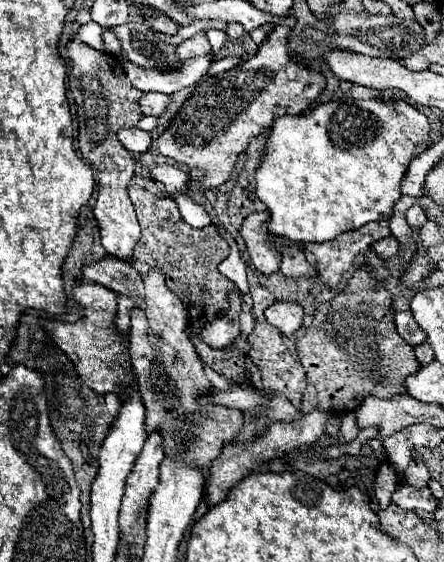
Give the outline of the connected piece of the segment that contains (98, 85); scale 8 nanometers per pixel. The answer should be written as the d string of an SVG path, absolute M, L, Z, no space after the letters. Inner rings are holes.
M71 41L67 45L69 59L73 63L69 75L69 89L77 103L77 119L79 119L79 151L89 165L99 173L97 175L97 201L95 201L95 217L101 229L101 243L109 255L131 261L133 245L139 237L139 225L135 217L135 209L127 195L127 187L135 175L137 161L133 155L119 143L117 131L127 127L137 127L143 117L139 99L143 91L133 89L125 71L117 57L109 53L97 53L89 49L89 45L81 41Z

